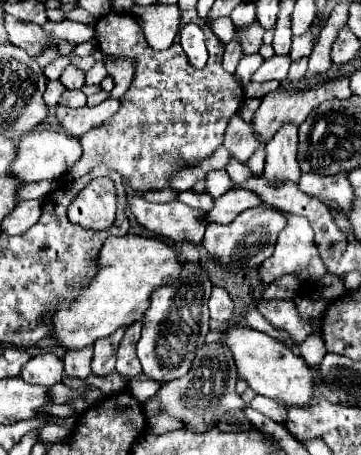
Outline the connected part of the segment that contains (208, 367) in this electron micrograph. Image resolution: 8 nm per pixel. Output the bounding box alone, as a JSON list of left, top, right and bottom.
[144,341,246,433]

